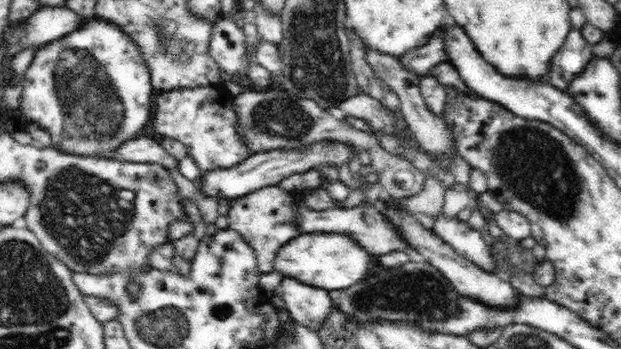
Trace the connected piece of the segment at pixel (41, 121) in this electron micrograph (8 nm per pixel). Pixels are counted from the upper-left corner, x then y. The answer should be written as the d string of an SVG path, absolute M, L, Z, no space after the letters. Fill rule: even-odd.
M84 17L77 30L63 38L46 43L29 64L23 80L20 98L21 125L36 122L51 136L51 144L59 150L74 155L112 157L110 154L131 137L138 137L149 124L153 107L154 88L149 68L140 52L140 47L120 27L105 18Z

